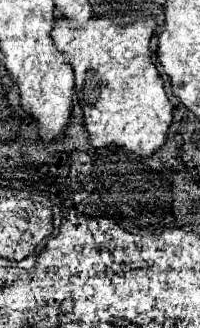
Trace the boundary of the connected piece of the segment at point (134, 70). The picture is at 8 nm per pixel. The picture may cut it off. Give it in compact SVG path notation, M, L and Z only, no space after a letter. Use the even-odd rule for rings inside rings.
M92 17L84 29L72 29L72 23L56 23L52 37L56 41L58 51L66 55L66 63L72 65L76 75L76 91L78 91L78 103L84 111L84 125L90 137L90 145L94 149L126 149L142 157L154 155L164 143L166 133L172 123L172 105L168 101L168 95L164 91L164 81L160 79L152 59L150 59L150 39L154 33L156 23L152 19L148 21L136 21L132 25L114 25L112 19Z

